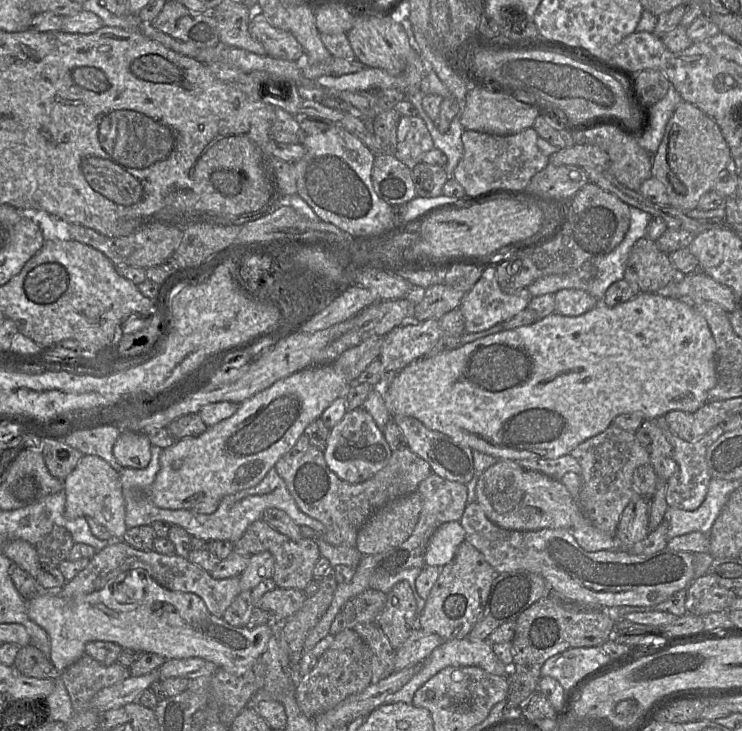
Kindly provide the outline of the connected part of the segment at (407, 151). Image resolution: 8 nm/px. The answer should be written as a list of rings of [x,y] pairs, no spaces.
[[[401,116],[397,128],[395,156],[411,170],[424,153],[434,148],[425,122],[419,116]]]

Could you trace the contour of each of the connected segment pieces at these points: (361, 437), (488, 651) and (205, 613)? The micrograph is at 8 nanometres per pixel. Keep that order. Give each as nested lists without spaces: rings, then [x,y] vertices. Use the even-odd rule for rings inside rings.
[[[358,408],[347,411],[340,422],[330,429],[323,453],[332,472],[342,481],[357,484],[369,480],[379,472],[388,463],[392,450],[372,416]]]
[[[468,636],[460,640],[445,640],[444,643],[435,648],[432,653],[422,662],[419,672],[398,692],[388,696],[385,703],[392,704],[404,702],[407,704],[413,704],[413,697],[416,691],[442,669],[450,666],[477,666],[489,673],[505,677],[508,680],[510,677],[510,666],[504,664],[496,656],[492,648],[493,644],[495,643],[488,641],[488,639],[480,640]]]
[[[142,568],[121,573],[102,589],[84,596],[64,598],[58,592],[41,592],[27,600],[27,615],[47,632],[51,643],[50,661],[59,672],[85,654],[87,643],[106,641],[116,643],[123,649],[155,653],[166,660],[199,657],[230,673],[243,675],[257,663],[272,635],[270,625],[239,627],[229,624],[222,617],[211,614],[198,595],[164,588]]]

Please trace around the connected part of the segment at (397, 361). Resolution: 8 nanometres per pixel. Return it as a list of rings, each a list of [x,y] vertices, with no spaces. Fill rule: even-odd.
[[[439,320],[397,326],[384,336],[380,360],[385,371],[394,375],[426,355],[441,338]]]

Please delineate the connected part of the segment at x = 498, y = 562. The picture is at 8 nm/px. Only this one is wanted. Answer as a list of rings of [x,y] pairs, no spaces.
[[[477,501],[472,503],[467,503],[464,513],[460,519],[460,524],[465,530],[465,541],[473,545],[481,554],[484,556],[485,560],[494,568],[497,573],[506,573],[511,571],[525,570],[541,575],[546,582],[550,585],[554,596],[559,597],[565,602],[575,604],[579,607],[591,608],[591,609],[607,609],[607,610],[617,610],[624,606],[642,606],[653,608],[657,604],[667,600],[676,592],[686,589],[691,582],[694,580],[694,555],[692,552],[687,551],[676,551],[668,547],[658,551],[653,554],[646,555],[634,555],[627,550],[601,550],[597,552],[588,552],[584,550],[573,537],[571,530],[569,529],[551,529],[545,528],[537,531],[517,531],[517,530],[507,530],[499,527],[492,521],[488,519],[483,508],[478,504]]]

